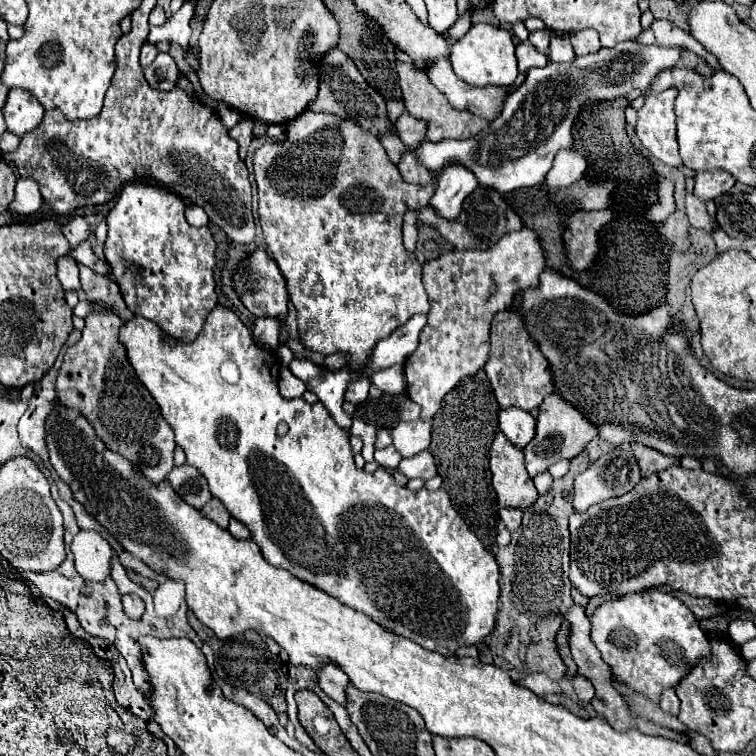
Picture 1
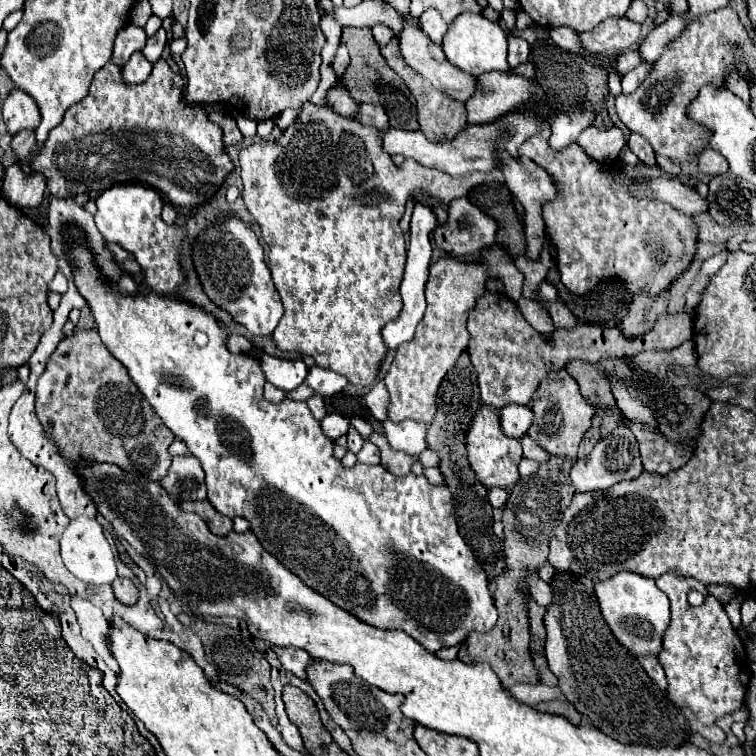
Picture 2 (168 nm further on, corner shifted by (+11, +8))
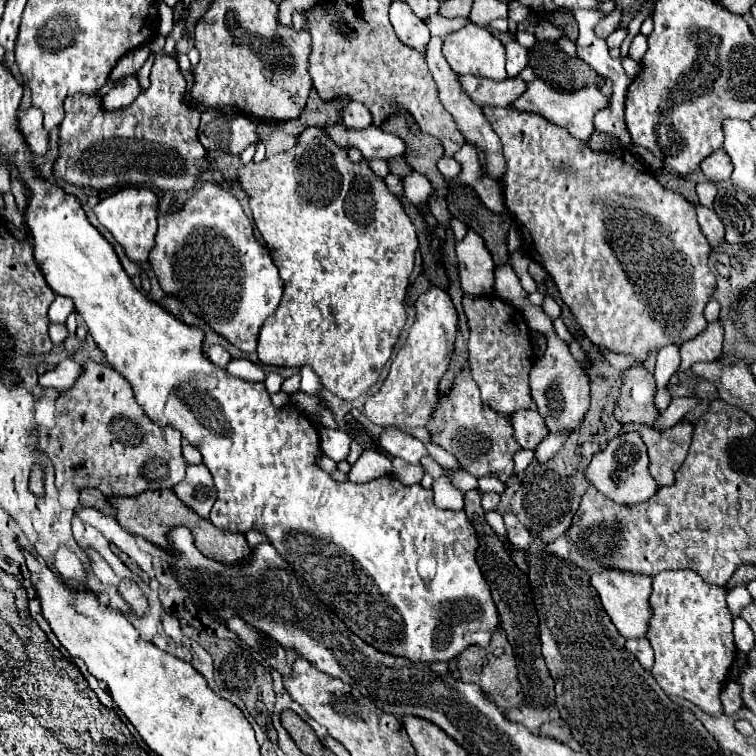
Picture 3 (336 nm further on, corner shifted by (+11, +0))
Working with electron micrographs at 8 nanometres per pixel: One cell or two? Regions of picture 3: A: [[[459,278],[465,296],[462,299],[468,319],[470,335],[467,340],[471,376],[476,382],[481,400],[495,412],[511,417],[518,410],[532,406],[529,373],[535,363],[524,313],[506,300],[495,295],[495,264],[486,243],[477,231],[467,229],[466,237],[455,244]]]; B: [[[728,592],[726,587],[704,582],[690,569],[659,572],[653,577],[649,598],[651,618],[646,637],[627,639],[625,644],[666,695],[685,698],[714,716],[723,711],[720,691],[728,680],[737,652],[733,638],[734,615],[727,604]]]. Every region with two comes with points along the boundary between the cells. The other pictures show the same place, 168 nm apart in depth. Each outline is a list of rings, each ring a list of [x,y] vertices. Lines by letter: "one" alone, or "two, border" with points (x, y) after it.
A: two, border (465, 294), (479, 295), (493, 294)
B: two, border (647, 637), (654, 656), (651, 671)

